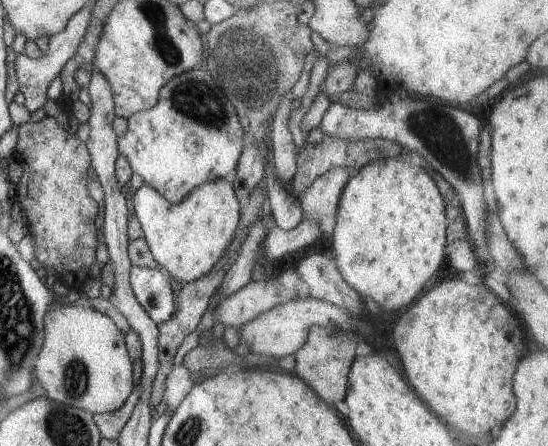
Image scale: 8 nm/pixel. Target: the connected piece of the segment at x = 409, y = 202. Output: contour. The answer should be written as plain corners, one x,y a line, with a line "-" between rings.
390,158
367,163
357,172
353,172
351,178
346,182
344,189
341,191
334,217
336,218
336,224
334,224
334,233
332,234
333,261
340,277
361,298
365,296
366,298
372,298
379,307
382,306
384,311
397,310
408,306
408,304
412,304
414,298
423,290
428,278
435,274
442,262
444,262
446,253
444,234
448,222
445,218
445,206
435,186
434,180
431,180
430,176
427,176
419,167
404,162
398,162
398,160

